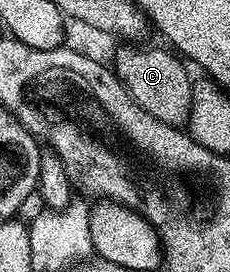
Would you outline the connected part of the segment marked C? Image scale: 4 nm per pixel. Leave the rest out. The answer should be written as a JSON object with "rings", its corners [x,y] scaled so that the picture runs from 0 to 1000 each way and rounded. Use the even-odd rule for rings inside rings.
{"rings":[[[578,158],[526,165],[500,202],[500,239],[491,235],[504,283],[622,404],[726,460],[791,463],[826,441],[848,316],[804,254],[809,235],[722,176],[709,184],[613,169]]]}

